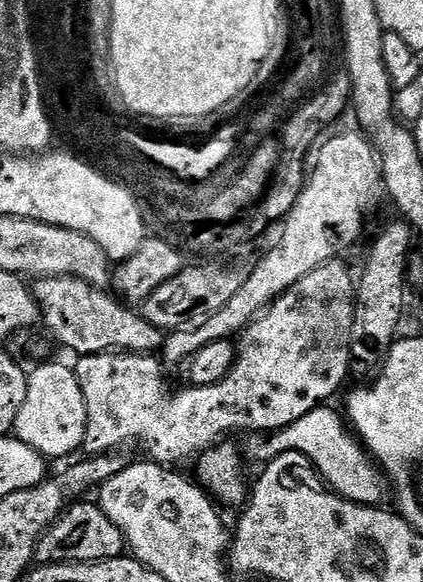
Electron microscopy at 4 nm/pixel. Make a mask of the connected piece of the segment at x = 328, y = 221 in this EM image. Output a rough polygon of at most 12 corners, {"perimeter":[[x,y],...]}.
{"perimeter":[[355,131],[318,144],[279,240],[229,305],[164,338],[166,368],[238,336],[340,258],[380,190]]}

